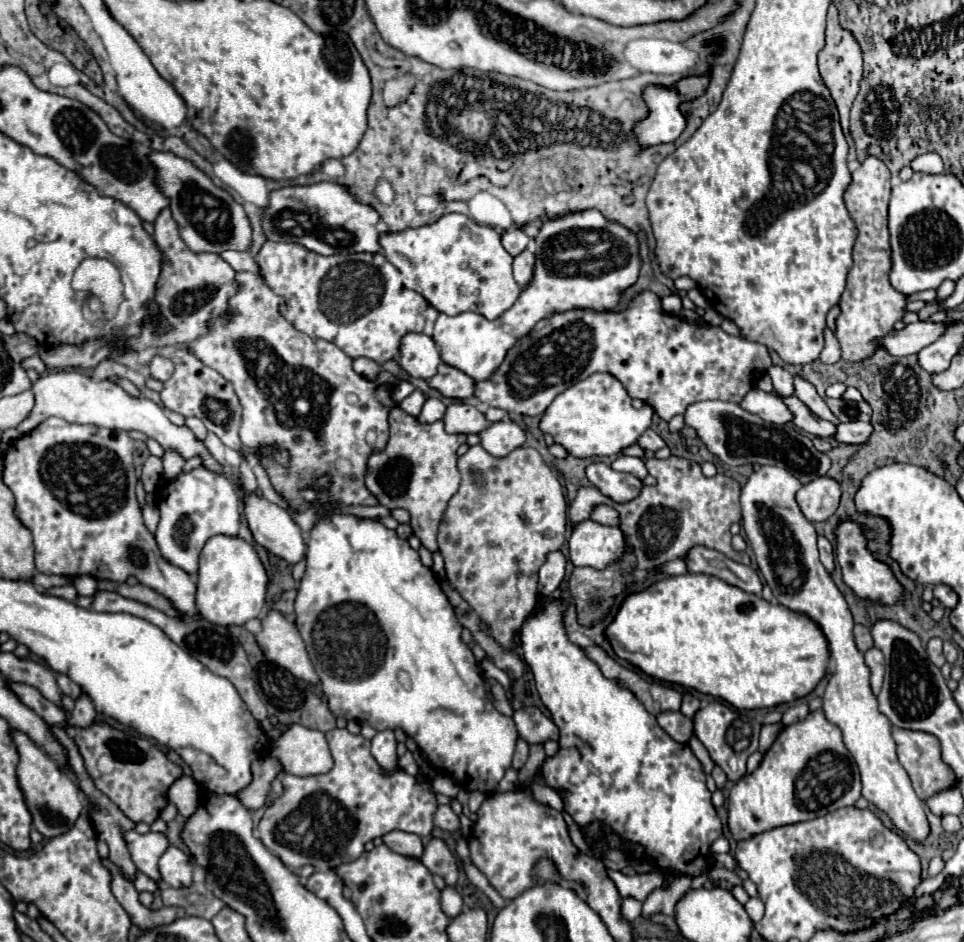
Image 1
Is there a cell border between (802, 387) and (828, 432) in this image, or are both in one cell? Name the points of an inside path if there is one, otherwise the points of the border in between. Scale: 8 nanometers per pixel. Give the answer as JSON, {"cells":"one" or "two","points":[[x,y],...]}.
{"cells":"two","points":[[795,395],[796,398],[799,398],[816,416],[818,416],[818,418],[821,418],[822,420],[832,421],[832,424],[837,425]]}

